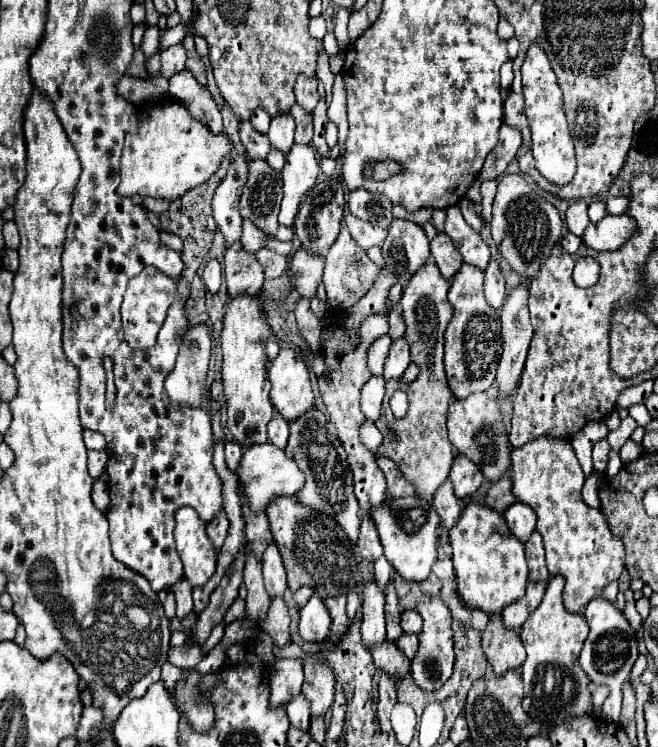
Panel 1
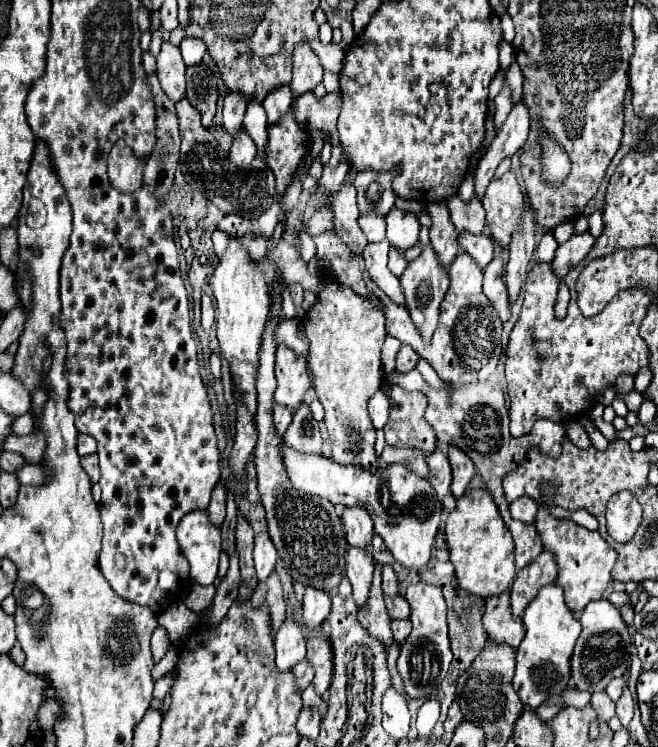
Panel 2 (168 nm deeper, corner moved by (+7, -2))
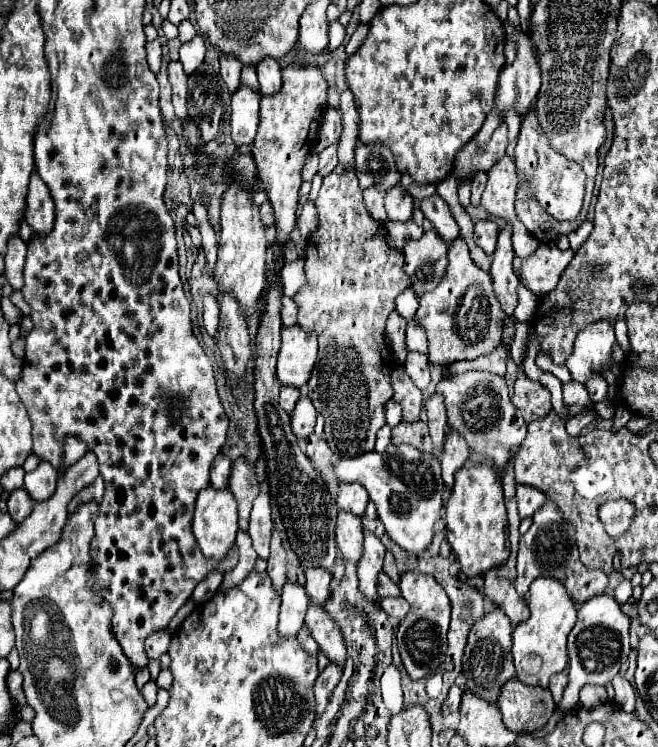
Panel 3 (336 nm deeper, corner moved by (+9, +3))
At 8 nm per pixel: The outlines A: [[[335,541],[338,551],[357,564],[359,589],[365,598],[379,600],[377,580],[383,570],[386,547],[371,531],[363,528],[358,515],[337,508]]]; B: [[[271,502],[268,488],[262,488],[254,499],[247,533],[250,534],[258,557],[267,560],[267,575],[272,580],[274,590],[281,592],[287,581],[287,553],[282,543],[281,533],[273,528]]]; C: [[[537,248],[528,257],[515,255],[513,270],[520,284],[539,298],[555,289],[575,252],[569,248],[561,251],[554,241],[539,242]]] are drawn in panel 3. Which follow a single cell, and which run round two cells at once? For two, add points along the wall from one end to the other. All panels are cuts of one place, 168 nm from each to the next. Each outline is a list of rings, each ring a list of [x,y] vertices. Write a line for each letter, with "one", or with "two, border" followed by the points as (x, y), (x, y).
A: two, border (364, 529), (362, 531), (362, 553), (358, 564)
B: two, border (274, 529), (270, 536), (268, 559)
C: one

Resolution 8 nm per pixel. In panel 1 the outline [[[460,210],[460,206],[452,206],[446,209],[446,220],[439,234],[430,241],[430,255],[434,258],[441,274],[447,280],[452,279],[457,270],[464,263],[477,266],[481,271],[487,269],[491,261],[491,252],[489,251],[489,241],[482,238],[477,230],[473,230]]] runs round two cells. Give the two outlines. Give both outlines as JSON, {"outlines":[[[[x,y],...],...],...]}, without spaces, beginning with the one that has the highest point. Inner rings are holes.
{"outlines":[[[[459,205],[447,208],[446,220],[440,232],[453,240],[464,263],[472,264],[484,271],[492,259],[489,241],[483,239],[463,218]]],[[[439,232],[430,241],[430,255],[434,258],[441,274],[447,280],[452,279],[457,270],[464,264],[463,257],[457,251],[453,240],[442,232]]]]}

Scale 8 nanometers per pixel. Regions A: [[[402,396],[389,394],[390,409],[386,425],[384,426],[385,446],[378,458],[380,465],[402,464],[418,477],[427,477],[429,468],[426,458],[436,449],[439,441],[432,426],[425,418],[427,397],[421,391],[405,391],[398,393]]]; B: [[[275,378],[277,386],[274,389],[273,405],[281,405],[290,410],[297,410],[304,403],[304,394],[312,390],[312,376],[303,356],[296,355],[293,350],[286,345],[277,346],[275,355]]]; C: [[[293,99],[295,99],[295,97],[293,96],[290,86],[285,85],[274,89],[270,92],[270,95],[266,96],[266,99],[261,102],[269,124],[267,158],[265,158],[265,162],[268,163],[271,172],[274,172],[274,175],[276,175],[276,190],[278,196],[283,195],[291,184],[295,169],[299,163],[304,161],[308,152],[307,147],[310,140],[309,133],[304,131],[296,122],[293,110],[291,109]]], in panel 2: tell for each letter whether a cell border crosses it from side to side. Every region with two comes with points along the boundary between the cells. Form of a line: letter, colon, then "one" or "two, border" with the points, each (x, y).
A: two, border (387, 445), (417, 448), (423, 453), (425, 458)
B: one
C: two, border (292, 110), (276, 123), (269, 125)

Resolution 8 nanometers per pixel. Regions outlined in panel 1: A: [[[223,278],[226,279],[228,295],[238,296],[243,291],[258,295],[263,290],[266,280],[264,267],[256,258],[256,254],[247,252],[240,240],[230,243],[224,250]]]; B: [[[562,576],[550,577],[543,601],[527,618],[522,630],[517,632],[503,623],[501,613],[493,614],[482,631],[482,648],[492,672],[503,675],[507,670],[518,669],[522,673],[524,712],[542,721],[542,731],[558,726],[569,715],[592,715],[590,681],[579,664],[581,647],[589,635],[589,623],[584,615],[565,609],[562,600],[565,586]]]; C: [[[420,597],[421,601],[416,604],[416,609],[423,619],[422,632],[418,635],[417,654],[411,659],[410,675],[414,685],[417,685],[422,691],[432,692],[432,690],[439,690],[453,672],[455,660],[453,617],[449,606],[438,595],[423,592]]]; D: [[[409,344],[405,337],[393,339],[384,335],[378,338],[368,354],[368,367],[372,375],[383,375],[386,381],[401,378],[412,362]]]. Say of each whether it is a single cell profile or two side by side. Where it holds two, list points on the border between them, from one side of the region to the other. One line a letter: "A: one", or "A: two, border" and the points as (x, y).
A: one
B: two, border (520, 632), (520, 640), (525, 650), (521, 669)
C: one
D: two, border (394, 339), (385, 360), (383, 374)

